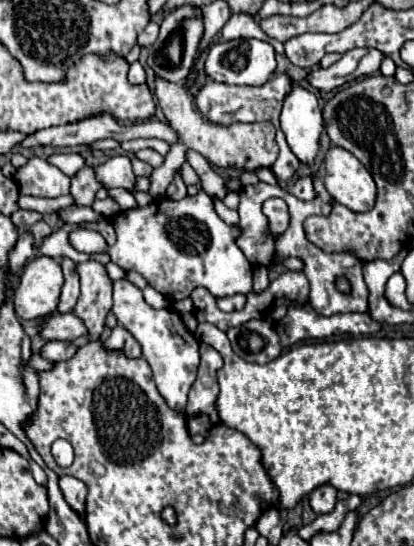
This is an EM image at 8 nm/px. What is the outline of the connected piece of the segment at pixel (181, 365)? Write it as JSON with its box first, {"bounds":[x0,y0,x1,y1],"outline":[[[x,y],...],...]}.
{"bounds":[112,279,200,413],"outline":[[[126,279],[114,281],[112,285],[112,313],[116,315],[118,323],[128,329],[134,339],[142,347],[142,357],[148,361],[152,373],[154,373],[154,383],[168,403],[170,409],[178,413],[186,413],[186,399],[188,399],[188,387],[192,387],[192,379],[196,379],[196,367],[200,363],[200,353],[198,353],[198,341],[194,335],[180,323],[180,315],[174,309],[154,309],[150,307],[142,291],[128,283]]]}

